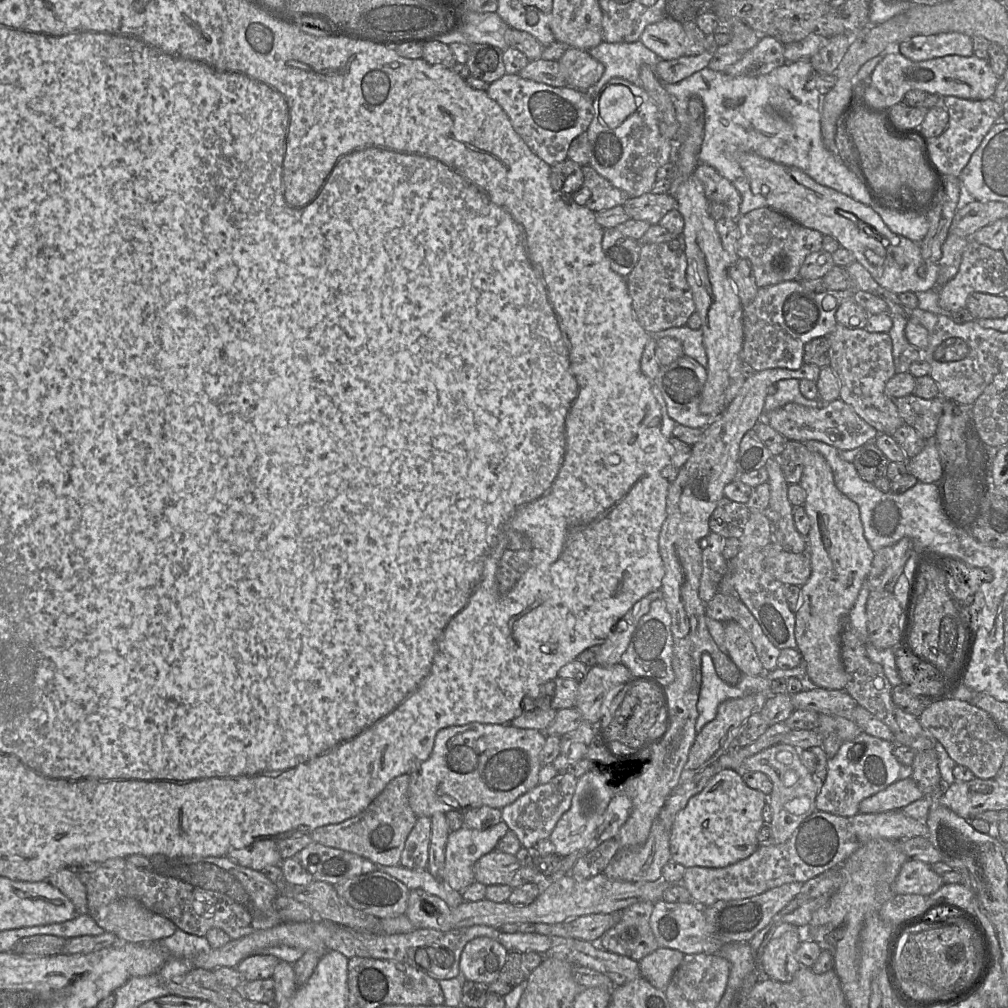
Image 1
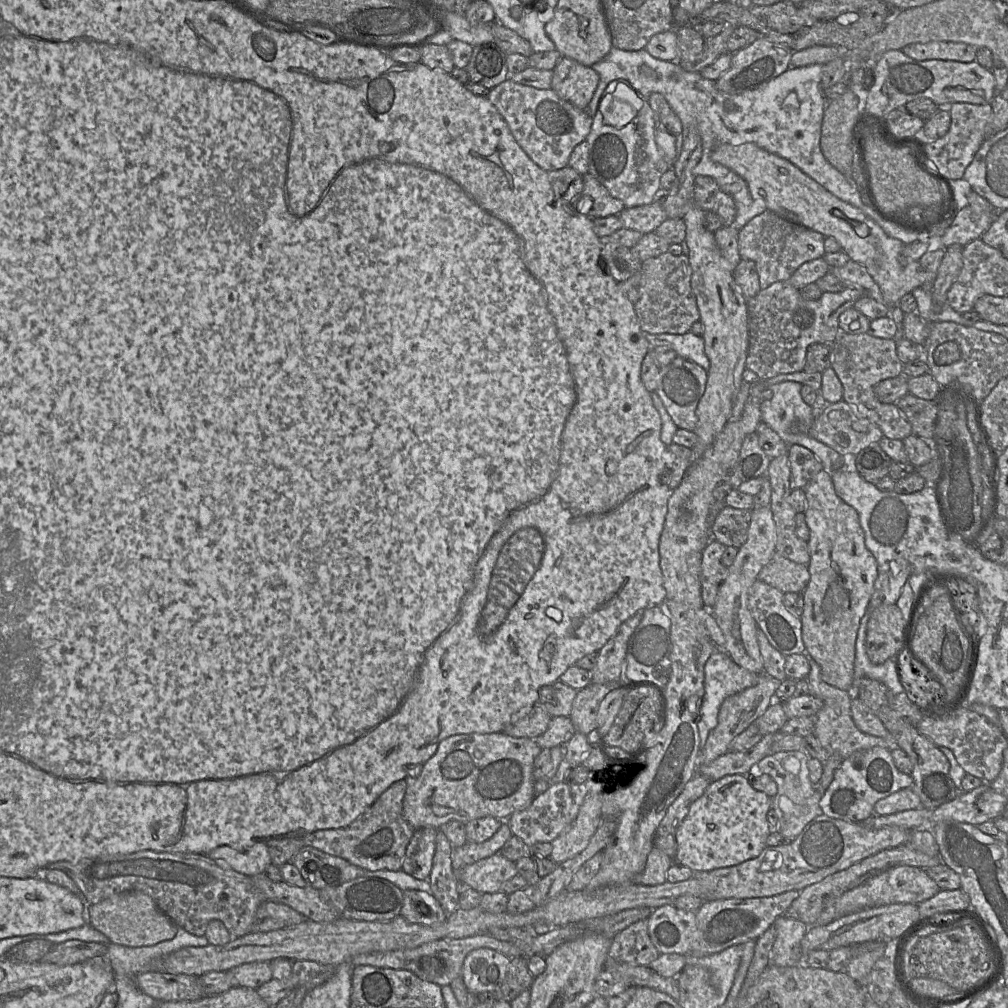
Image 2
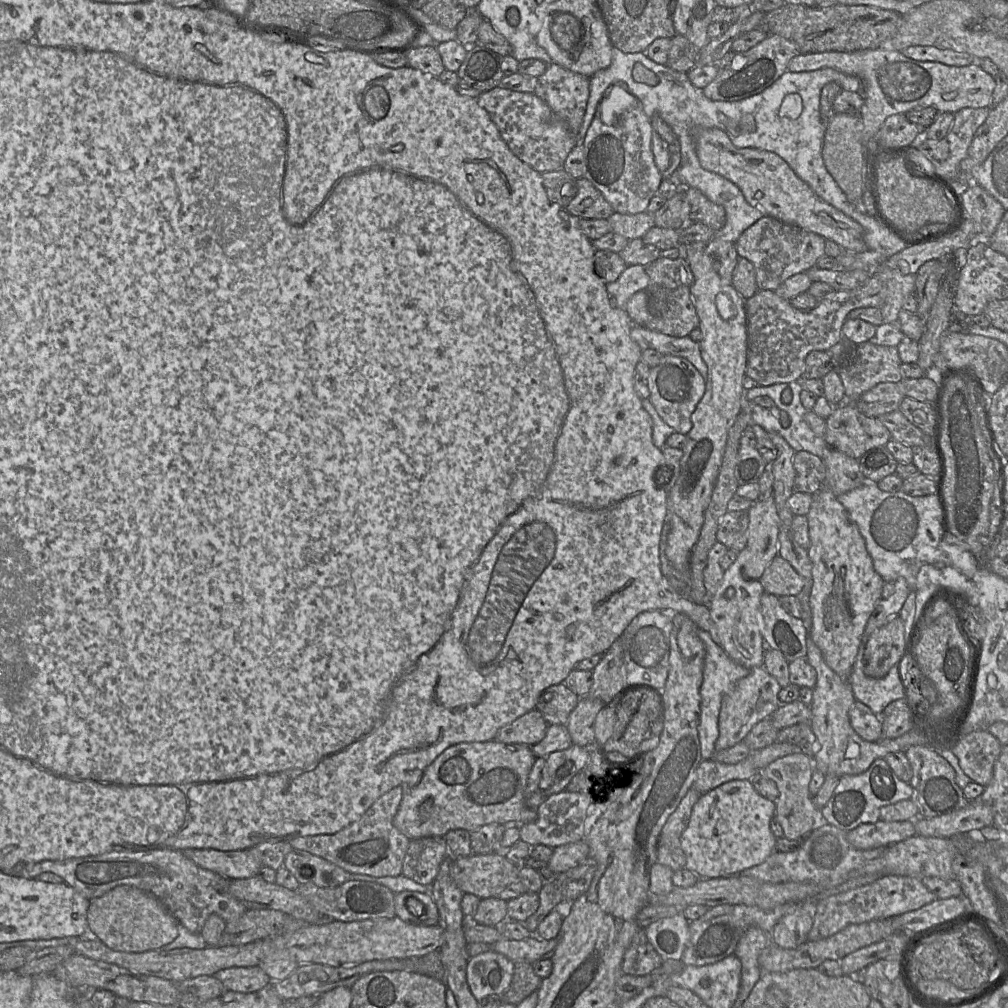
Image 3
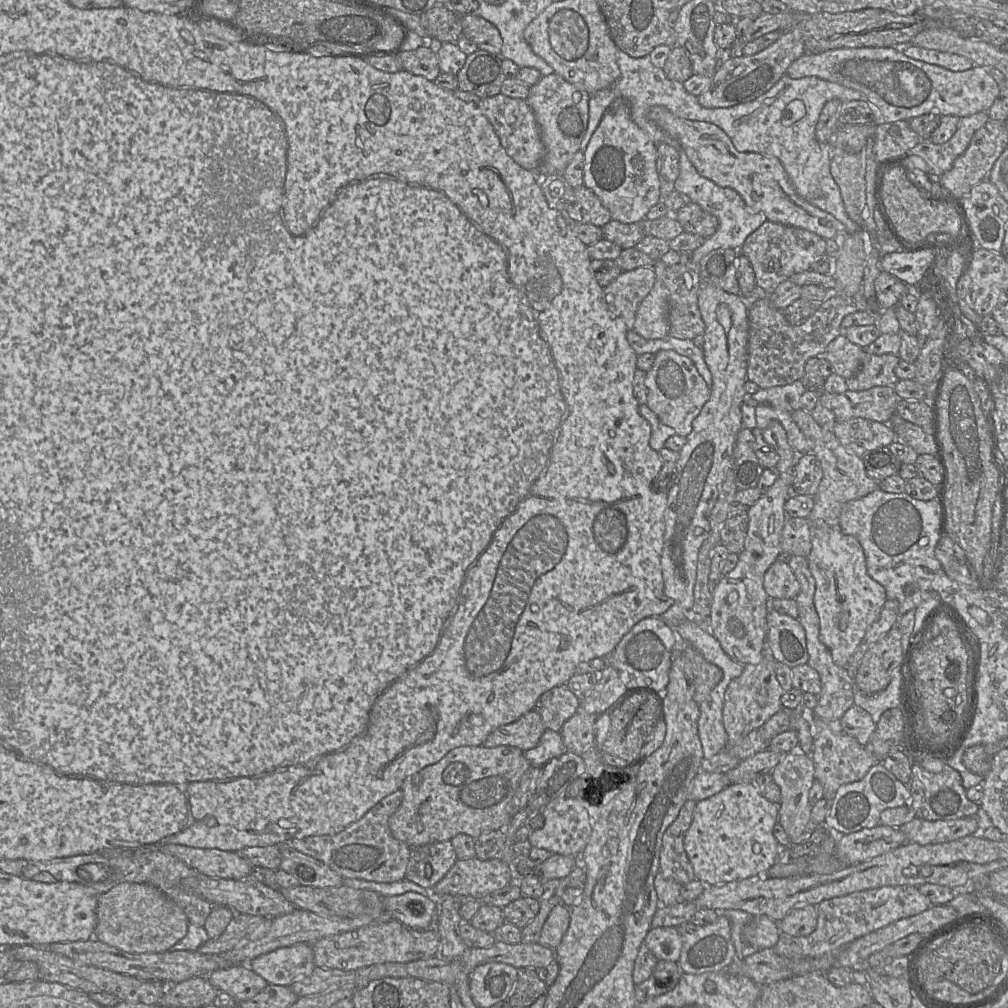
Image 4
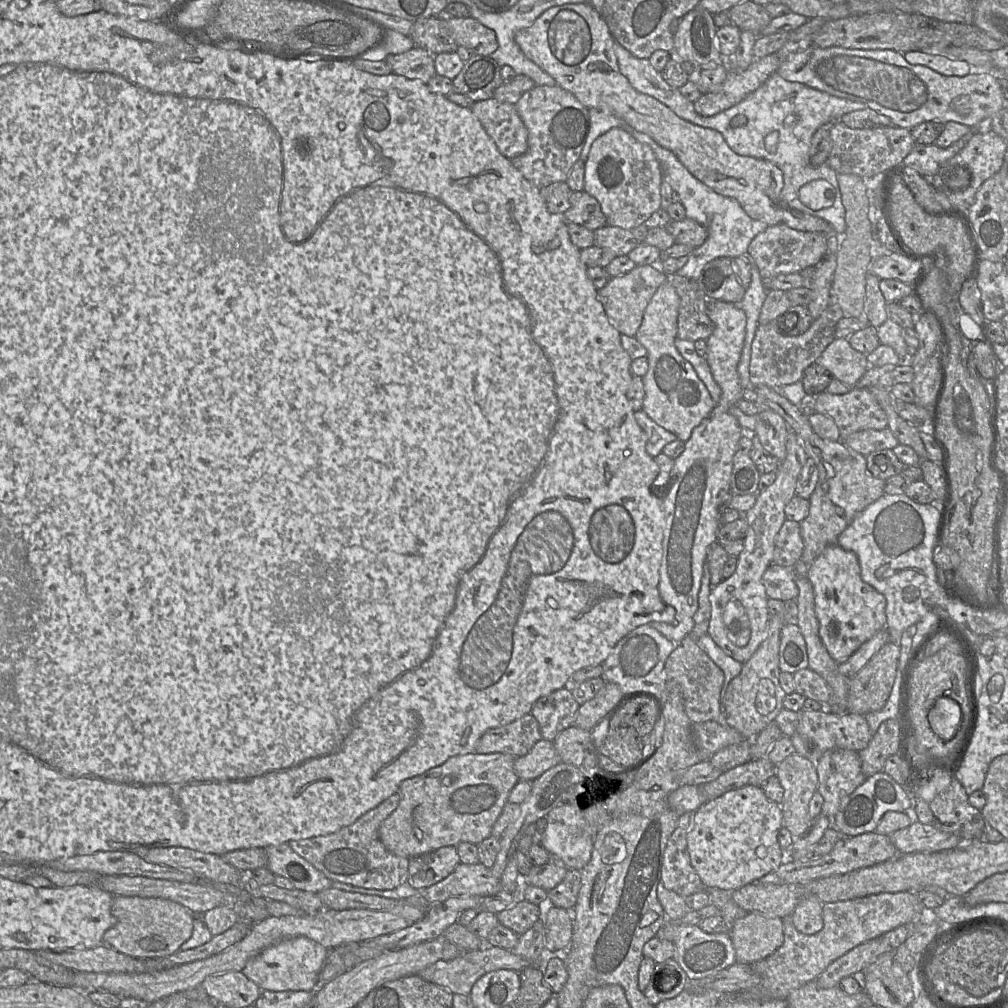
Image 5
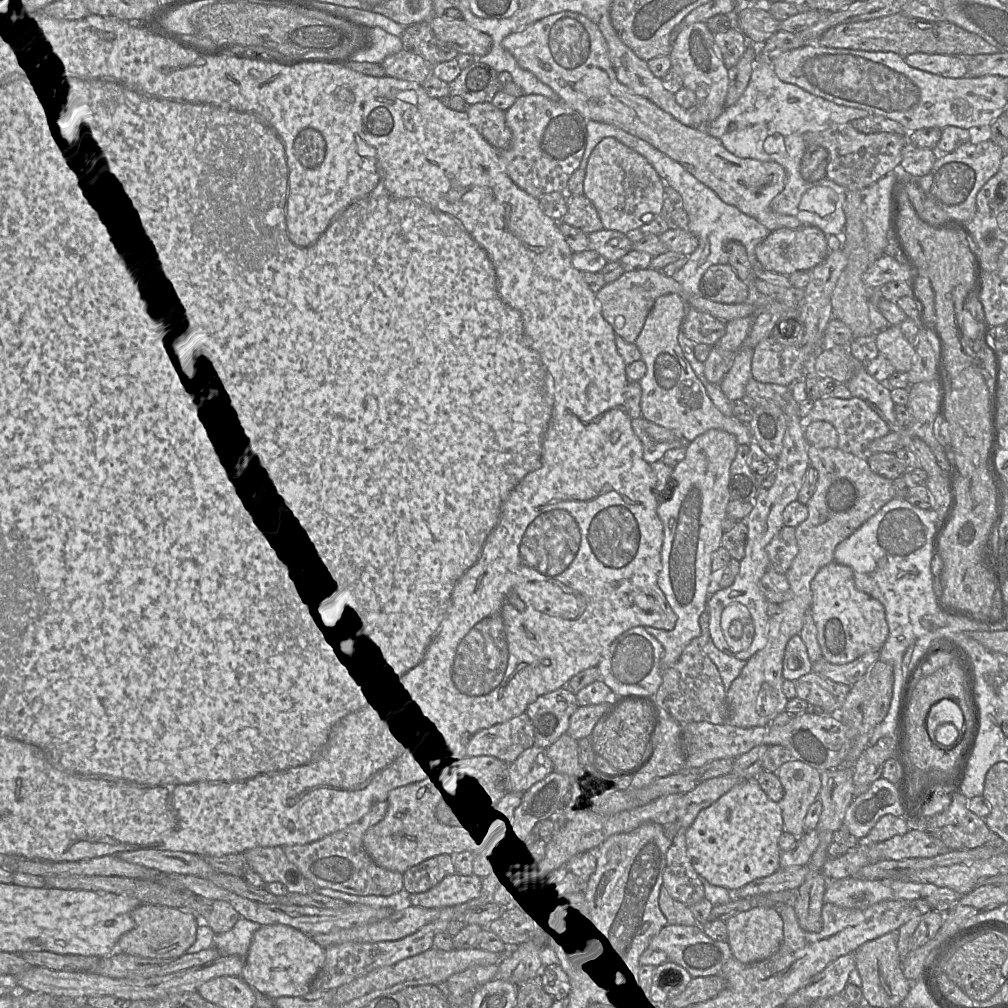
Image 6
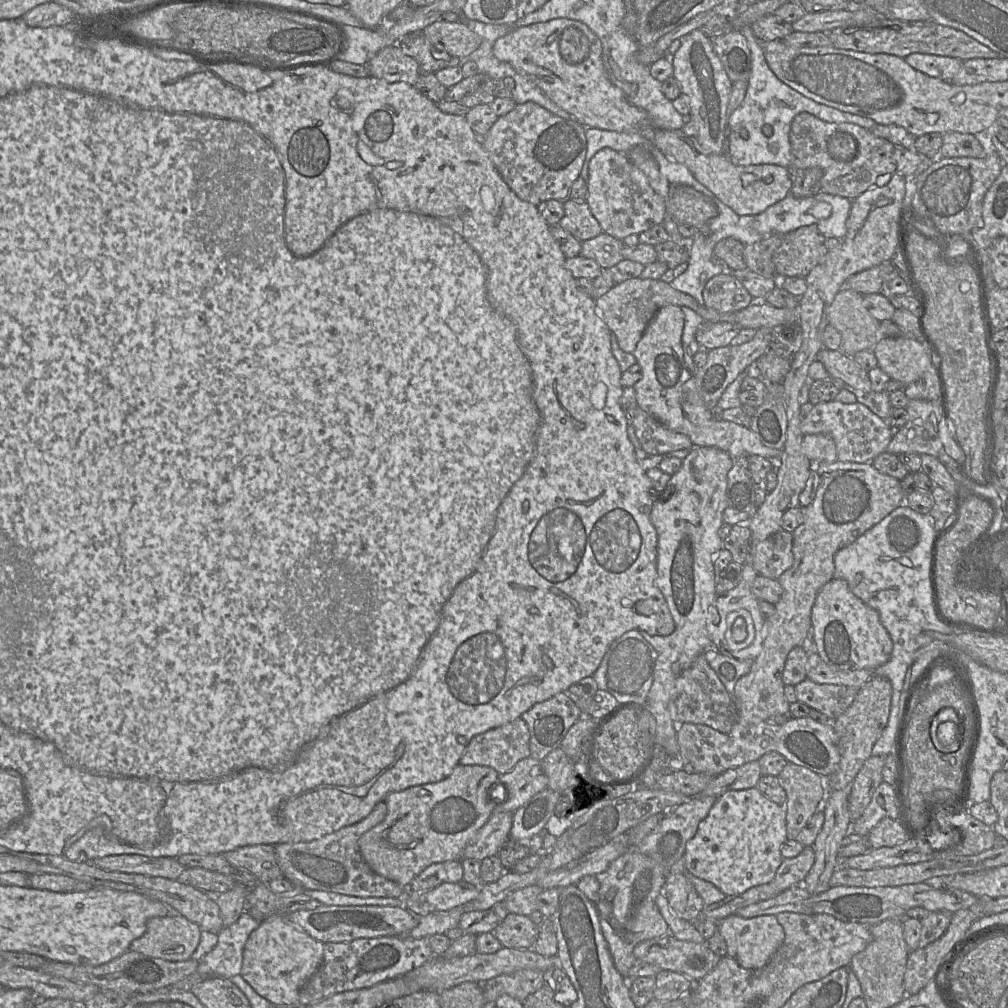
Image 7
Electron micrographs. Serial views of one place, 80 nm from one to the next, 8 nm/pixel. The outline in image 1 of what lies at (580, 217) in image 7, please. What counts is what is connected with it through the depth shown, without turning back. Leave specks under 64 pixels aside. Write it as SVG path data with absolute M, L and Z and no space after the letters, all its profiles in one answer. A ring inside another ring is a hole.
M591 165L583 166L582 169L583 184L572 195L576 204L598 213L617 205L624 205L629 199L626 192L615 187Z

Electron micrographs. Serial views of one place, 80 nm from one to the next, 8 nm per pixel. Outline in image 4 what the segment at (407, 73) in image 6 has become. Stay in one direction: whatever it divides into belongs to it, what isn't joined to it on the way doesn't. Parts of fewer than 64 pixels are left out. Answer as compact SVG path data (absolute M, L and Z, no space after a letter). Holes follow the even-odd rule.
M432 42L425 43L416 50L398 51L394 54L402 70L414 75L423 76L429 81L434 81L441 73L437 46L433 45Z

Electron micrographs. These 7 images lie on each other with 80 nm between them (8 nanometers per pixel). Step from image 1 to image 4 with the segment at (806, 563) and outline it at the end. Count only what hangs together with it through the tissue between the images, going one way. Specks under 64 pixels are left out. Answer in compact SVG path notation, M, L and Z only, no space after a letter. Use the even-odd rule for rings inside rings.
M784 557L777 559L765 572L764 589L770 599L795 599L801 585Z

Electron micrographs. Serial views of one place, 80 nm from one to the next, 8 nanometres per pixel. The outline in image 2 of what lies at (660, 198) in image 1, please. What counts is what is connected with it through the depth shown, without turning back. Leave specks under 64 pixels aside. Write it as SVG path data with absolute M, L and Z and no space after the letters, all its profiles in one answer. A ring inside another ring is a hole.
M658 202L637 207L625 207L618 215L623 227L639 231L641 234L654 232L667 219L663 205Z

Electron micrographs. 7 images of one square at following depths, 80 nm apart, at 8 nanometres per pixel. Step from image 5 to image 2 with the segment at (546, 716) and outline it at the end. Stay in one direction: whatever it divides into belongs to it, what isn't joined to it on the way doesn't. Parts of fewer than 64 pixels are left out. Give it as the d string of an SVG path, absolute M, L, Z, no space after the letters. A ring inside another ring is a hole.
M558 680L540 689L536 704L540 705L552 718L569 716L577 692L571 686Z

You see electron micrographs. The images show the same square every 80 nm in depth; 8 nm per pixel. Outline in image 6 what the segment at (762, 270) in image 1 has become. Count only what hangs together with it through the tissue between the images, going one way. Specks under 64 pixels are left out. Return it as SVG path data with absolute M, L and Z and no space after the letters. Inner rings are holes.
M802 226L797 229L779 228L770 232L755 247L756 258L765 271L786 276L812 270L826 259L829 252L827 235L815 226Z

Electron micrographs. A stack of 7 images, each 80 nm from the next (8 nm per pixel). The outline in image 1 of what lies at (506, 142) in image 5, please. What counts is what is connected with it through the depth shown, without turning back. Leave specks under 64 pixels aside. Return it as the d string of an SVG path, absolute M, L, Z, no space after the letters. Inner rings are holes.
M506 73L490 84L487 94L504 110L513 129L529 149L550 166L568 159L571 142L587 131L593 119L594 97L591 91L552 87Z

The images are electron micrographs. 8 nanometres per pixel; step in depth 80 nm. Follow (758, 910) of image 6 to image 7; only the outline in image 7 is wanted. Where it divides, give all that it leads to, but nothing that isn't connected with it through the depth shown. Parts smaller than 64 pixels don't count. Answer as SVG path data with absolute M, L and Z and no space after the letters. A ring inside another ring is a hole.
M732 915L721 921L718 932L725 940L727 956L735 959L741 967L746 969L759 969L766 966L785 938L784 929L775 915L753 918Z

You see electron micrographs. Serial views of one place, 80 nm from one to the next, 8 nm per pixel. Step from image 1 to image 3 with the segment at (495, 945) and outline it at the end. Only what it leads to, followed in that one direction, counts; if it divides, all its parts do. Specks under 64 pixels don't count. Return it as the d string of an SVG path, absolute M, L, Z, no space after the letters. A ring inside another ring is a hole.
M489 950L470 957L466 977L471 993L480 1001L487 996L499 996L511 984L514 963L506 956Z

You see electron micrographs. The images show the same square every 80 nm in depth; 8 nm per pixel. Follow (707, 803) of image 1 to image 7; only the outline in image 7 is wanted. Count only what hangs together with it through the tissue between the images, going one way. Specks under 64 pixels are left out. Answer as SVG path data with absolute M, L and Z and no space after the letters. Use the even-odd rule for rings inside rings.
M757 787L731 790L717 798L707 817L699 823L696 834L686 843L683 860L688 873L712 883L727 896L736 896L773 881L783 860L781 847L787 839L784 806L768 799Z

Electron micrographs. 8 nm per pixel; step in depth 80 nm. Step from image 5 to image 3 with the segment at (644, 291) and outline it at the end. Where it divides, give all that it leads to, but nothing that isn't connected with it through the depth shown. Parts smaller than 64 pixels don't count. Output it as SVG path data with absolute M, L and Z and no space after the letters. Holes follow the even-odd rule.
M628 266L619 278L606 284L612 304L619 309L626 309L630 297L638 291L646 291L649 276L645 266Z

